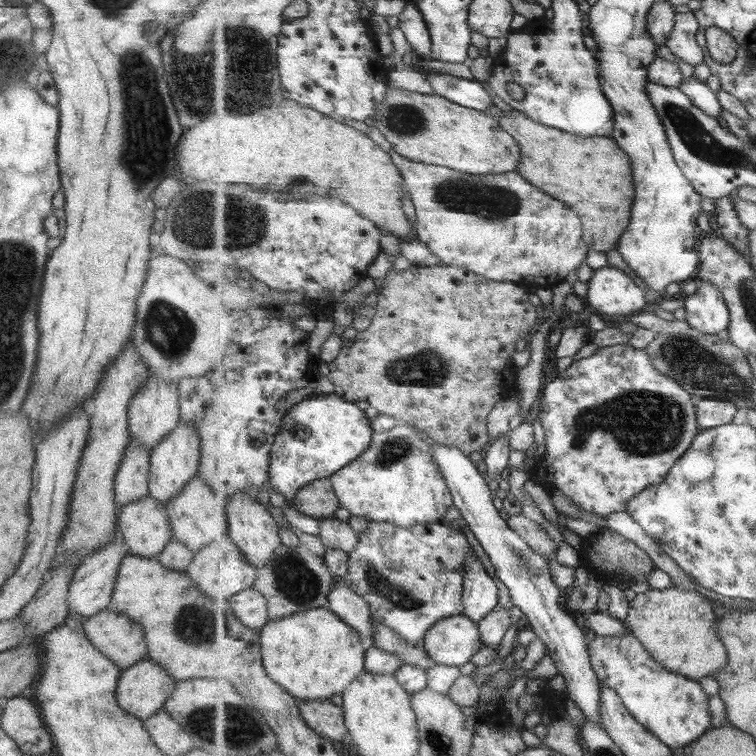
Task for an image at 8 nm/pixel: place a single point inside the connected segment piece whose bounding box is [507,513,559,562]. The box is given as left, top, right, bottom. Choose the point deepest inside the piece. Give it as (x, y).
(535, 535)

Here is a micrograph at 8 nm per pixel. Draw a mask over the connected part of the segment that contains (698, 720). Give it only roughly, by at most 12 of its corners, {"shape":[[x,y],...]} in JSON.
{"shape":[[596,635],[601,685],[667,746],[712,728],[701,684],[635,635]]}

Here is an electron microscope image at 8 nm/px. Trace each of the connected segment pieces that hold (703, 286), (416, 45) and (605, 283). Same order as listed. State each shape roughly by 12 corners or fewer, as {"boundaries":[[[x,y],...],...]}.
{"boundaries":[[[701,280],[684,299],[698,334],[722,334],[730,308],[713,282]],[[417,5],[399,14],[414,57],[429,59],[432,36]],[[614,266],[597,269],[587,301],[596,313],[631,316],[645,290]]]}

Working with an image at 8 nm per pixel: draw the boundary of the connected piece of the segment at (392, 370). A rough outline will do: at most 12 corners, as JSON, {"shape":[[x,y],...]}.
{"shape":[[411,265],[335,394],[465,455],[517,393],[522,285]]}

